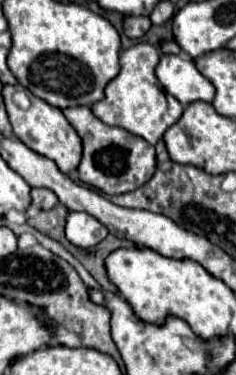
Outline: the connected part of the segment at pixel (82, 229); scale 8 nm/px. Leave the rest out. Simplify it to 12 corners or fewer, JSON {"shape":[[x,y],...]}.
{"shape":[[86,212],[66,216],[70,244],[90,248],[108,236],[104,224]]}

